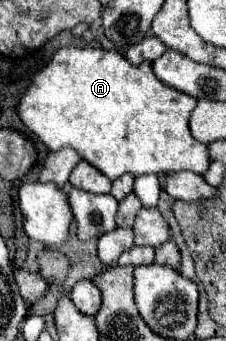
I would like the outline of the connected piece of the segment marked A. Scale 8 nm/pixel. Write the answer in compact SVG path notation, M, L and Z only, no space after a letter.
M62 47L54 53L52 61L34 75L32 85L26 89L18 103L18 115L22 123L50 151L70 147L112 181L124 173L130 173L134 177L146 173L172 175L178 171L204 175L204 171L208 171L210 167L208 145L194 139L188 129L188 119L196 103L196 99L162 85L156 79L150 63L134 67L116 51L92 47Z

